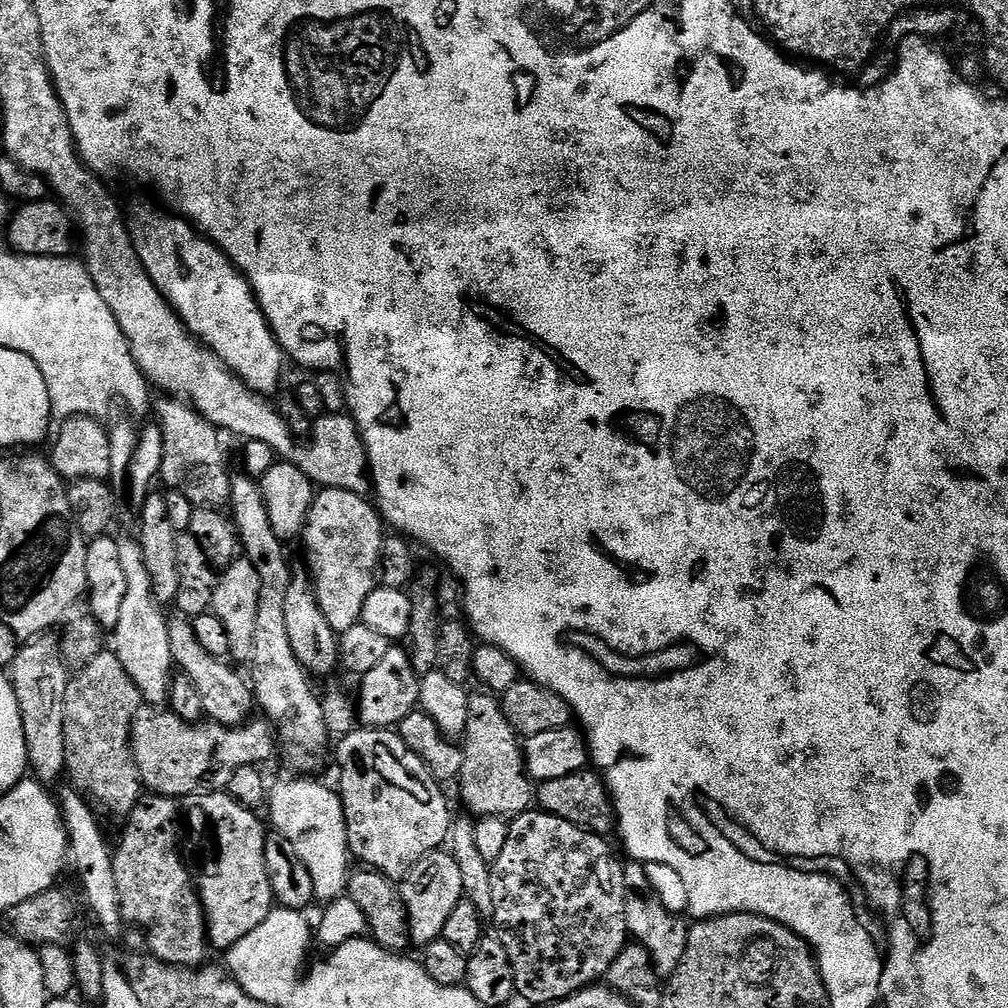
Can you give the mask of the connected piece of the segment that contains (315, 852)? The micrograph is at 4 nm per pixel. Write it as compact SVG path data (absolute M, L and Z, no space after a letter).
M292 778L281 784L273 783L266 801L266 812L272 815L275 835L290 838L298 858L310 870L310 882L314 882L316 900L331 902L345 895L348 887L350 853L344 807L339 795L332 792L316 778Z

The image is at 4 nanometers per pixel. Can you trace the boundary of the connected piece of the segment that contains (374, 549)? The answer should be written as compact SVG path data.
M320 488L302 533L308 551L306 568L316 587L318 606L322 606L326 622L337 634L360 623L362 606L366 606L366 598L377 588L382 572L386 524L379 511L368 503L365 497L350 494L350 490Z

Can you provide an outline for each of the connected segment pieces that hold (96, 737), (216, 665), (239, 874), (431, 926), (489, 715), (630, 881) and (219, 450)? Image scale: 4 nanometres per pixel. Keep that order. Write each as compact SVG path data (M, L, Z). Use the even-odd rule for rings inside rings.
M105 650L68 681L64 703L66 776L85 797L97 800L112 816L127 817L142 795L140 775L132 757L132 723L142 706L134 678L126 674L111 650Z
M179 614L168 621L170 634L170 654L172 663L198 690L202 697L202 710L209 721L224 724L227 728L238 728L253 715L254 697L252 685L231 668L227 659L209 654L198 642L198 634L194 634L192 620ZM253 708L253 712L252 712Z
M227 791L197 794L187 801L188 809L182 812L182 828L188 831L188 849L182 855L188 865L188 871L200 894L200 904L204 908L204 923L209 945L213 949L233 948L250 930L262 926L272 912L274 901L270 878L266 874L264 861L264 837L266 829L257 813L242 806Z
M448 850L426 854L426 858L422 858L414 866L414 870L410 870L410 874L399 885L399 889L408 915L408 939L417 946L441 939L454 906L458 906L458 902L465 899L462 870L458 870L458 862Z
M473 691L468 698L466 730L462 737L464 761L458 781L460 800L476 818L515 818L529 811L534 804L534 784L528 779L524 765L522 740L510 722L506 722L499 699L487 691L479 691Z
M628 862L624 864L624 889L628 891L628 897L626 897L626 926L628 927L629 937L634 938L635 943L640 944L650 954L652 965L657 974L662 978L667 978L674 974L674 970L678 970L678 962L682 962L682 954L686 954L689 925L687 923L683 924L656 897L656 892L652 889L652 880L644 872L647 872L645 865L639 862Z
M160 398L157 404L155 401L154 412L155 408L155 423L164 431L164 453L159 479L165 480L169 489L186 497L193 508L223 509L232 499L230 486L233 473L228 472L228 464L224 461L221 433L183 400Z

